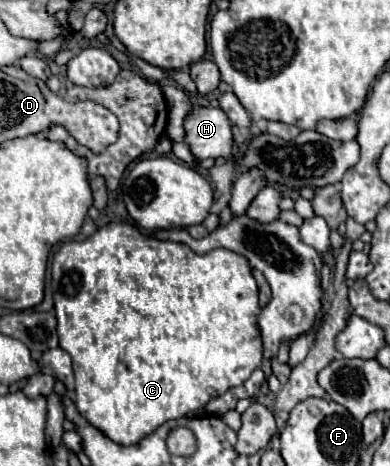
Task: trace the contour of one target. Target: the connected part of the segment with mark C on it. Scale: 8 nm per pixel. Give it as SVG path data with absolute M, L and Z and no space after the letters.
M110 222L98 228L90 238L82 242L64 242L52 258L52 292L54 292L54 314L58 320L60 348L72 356L74 376L76 376L76 408L78 412L100 432L104 432L112 442L122 446L132 446L156 430L166 420L188 416L190 412L200 412L204 406L226 390L240 386L262 362L262 344L256 328L258 314L258 288L252 278L250 266L244 256L230 250L218 248L208 254L196 254L182 242L160 240L156 236L144 234L128 222Z

